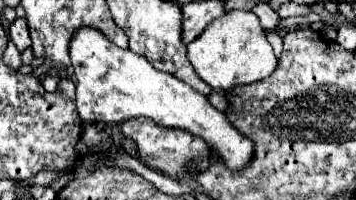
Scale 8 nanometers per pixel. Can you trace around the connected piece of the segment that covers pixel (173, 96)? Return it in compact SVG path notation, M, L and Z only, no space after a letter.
M94 27L76 29L76 33L70 39L70 61L74 67L74 75L76 75L76 105L80 107L80 117L84 123L96 123L96 121L122 123L132 117L148 117L162 127L188 129L194 135L202 137L220 155L220 159L224 163L228 163L228 169L242 169L252 159L252 153L254 153L252 141L242 137L230 125L230 121L224 117L224 113L210 105L208 97L194 91L192 87L188 87L186 83L182 83L174 75L158 71L146 57L136 55L130 49L120 49L118 45L108 41L108 37L102 31L94 29Z

